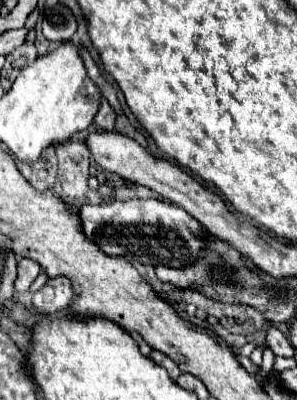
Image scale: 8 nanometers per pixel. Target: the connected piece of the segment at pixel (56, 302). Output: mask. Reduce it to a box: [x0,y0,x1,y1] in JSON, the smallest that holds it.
[33,277,73,315]

